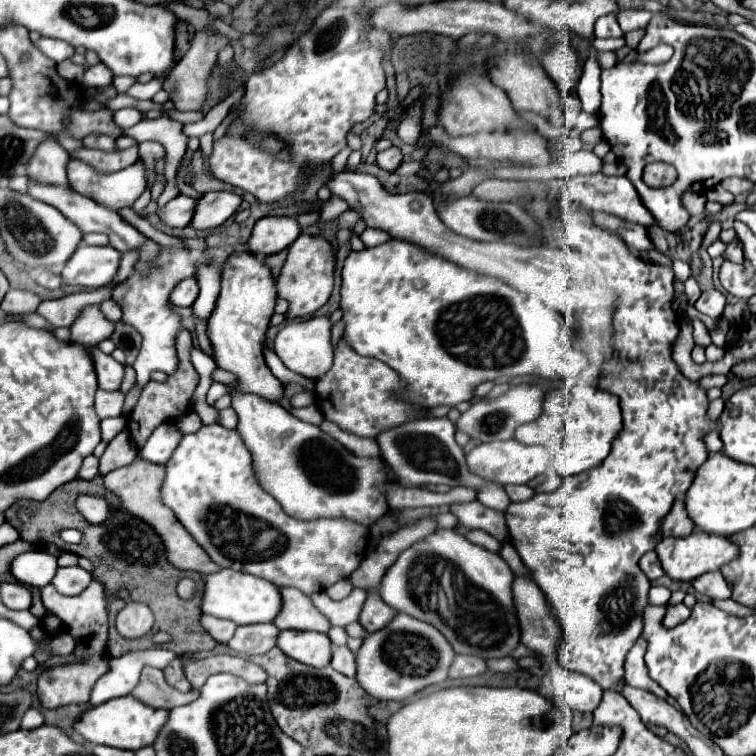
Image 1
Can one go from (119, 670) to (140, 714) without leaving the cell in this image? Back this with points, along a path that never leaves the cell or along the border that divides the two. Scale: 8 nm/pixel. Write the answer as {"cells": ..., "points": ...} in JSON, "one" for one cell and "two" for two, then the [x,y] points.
{"cells":"two","points":[[91,707],[99,706],[104,702],[108,702],[108,700],[112,700],[112,698],[121,698],[122,696],[131,695]]}

